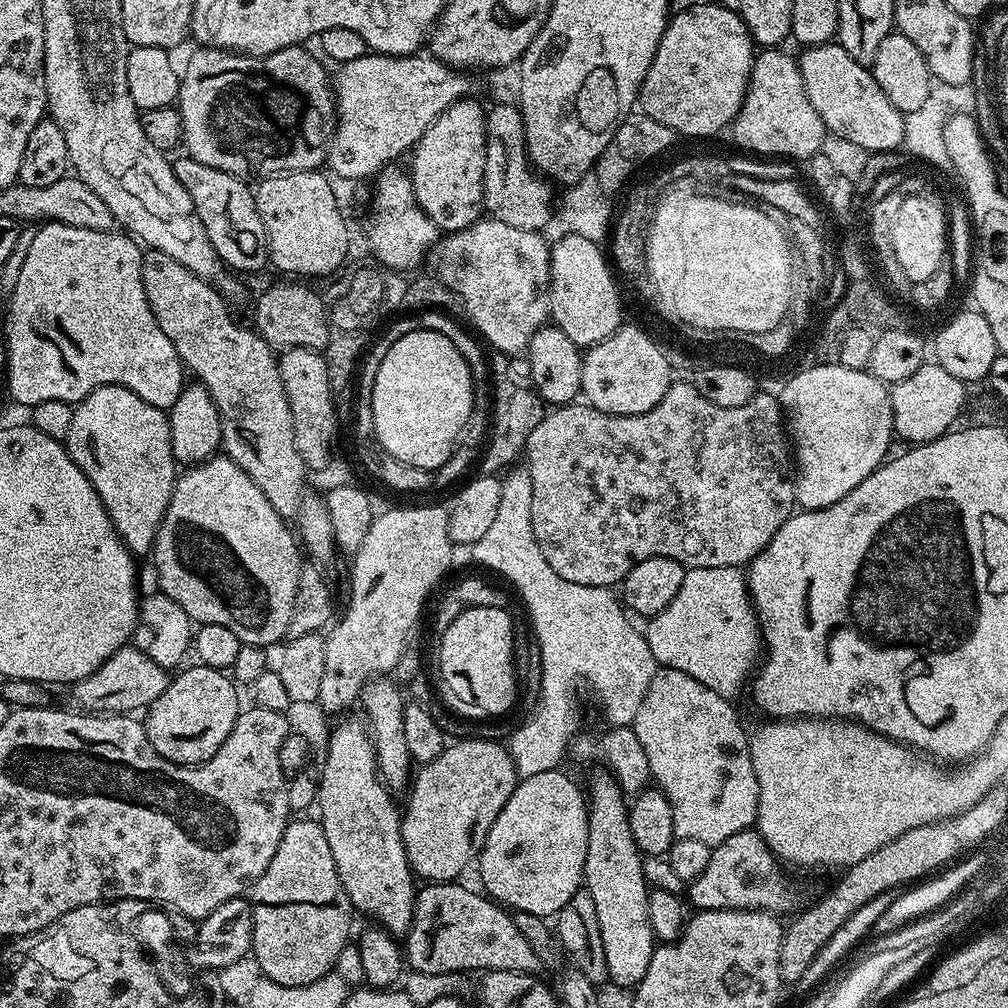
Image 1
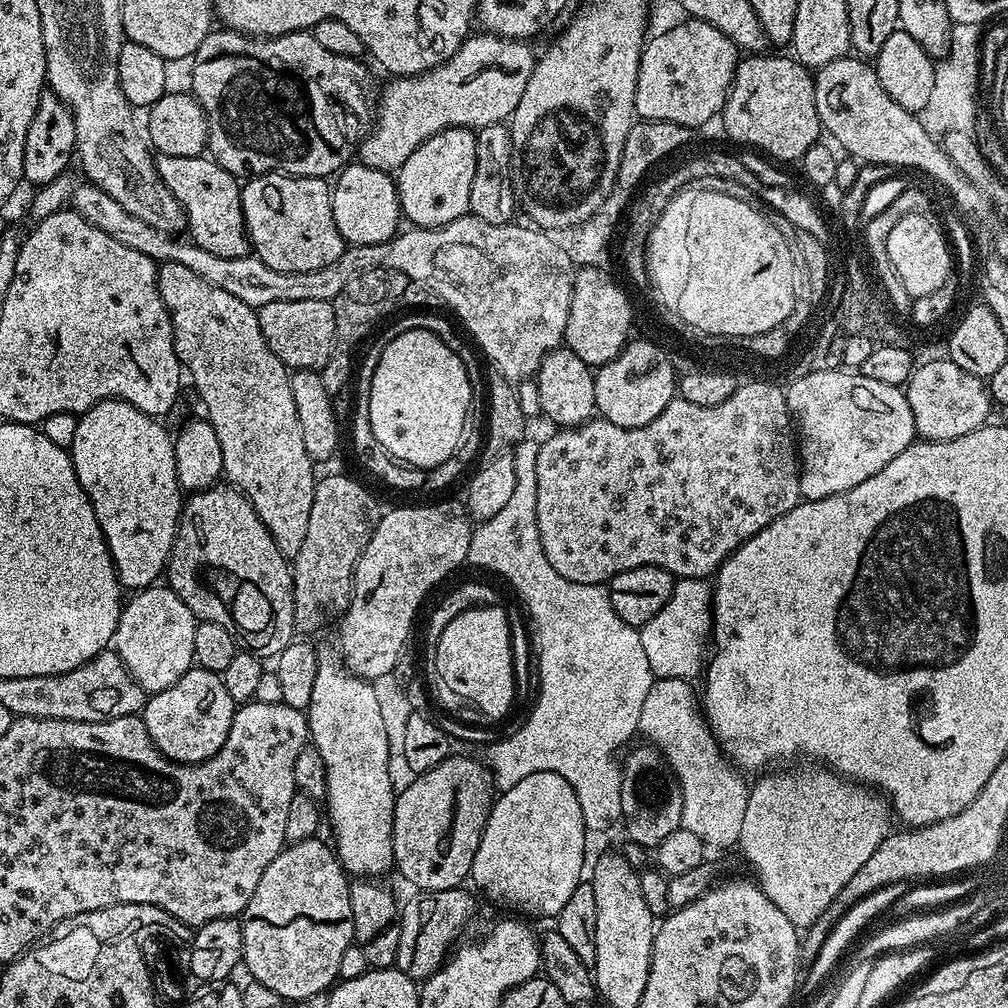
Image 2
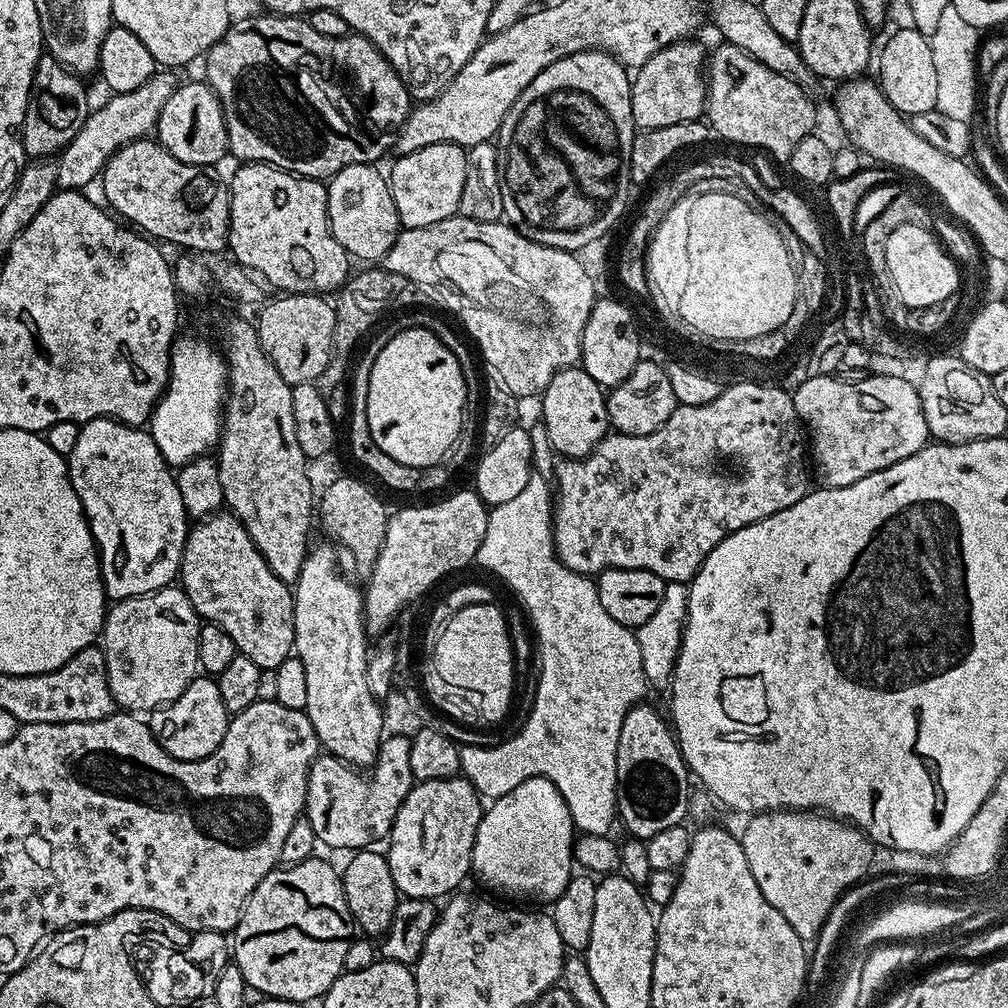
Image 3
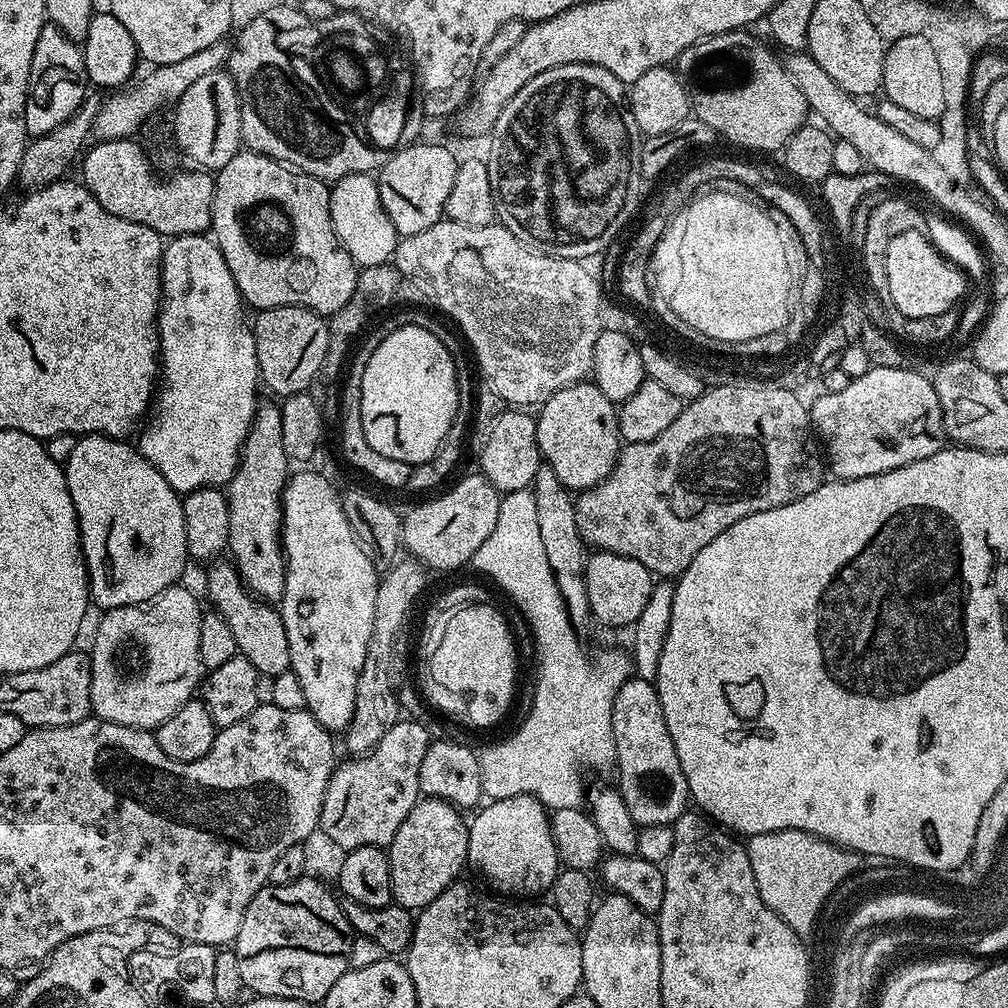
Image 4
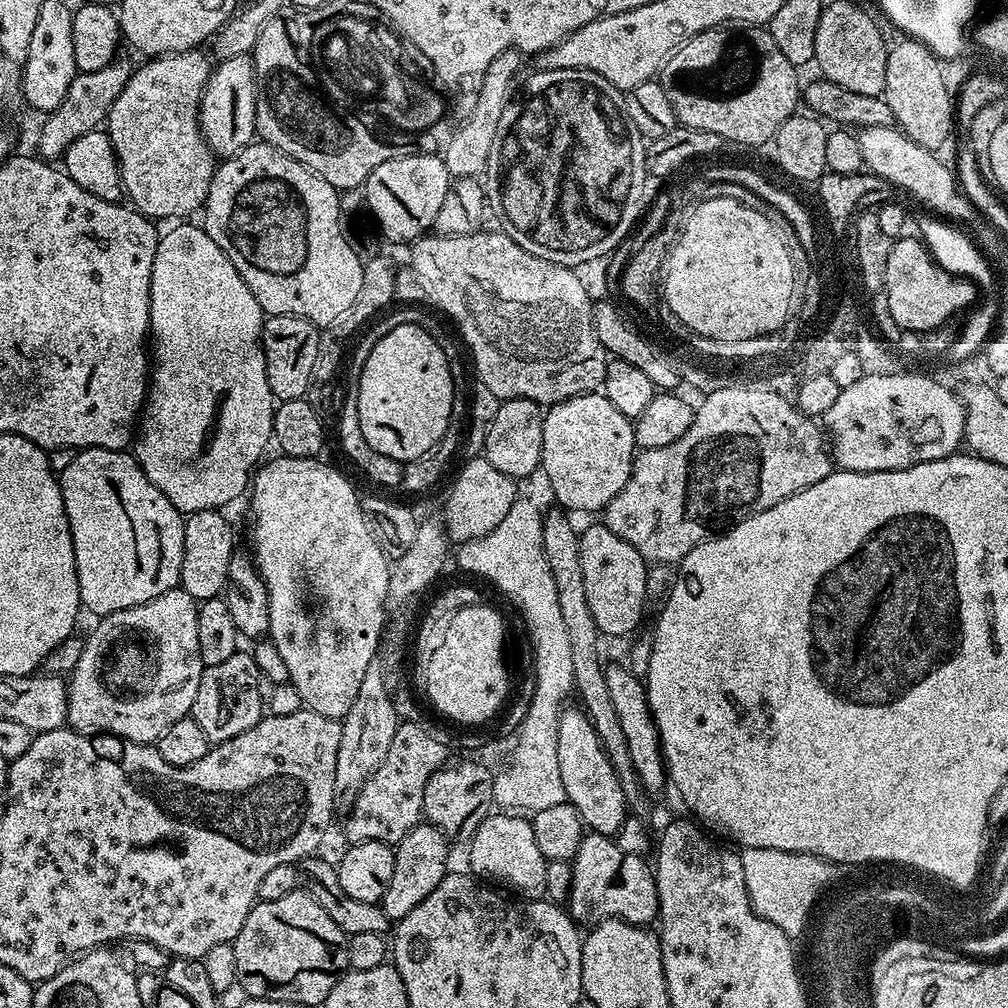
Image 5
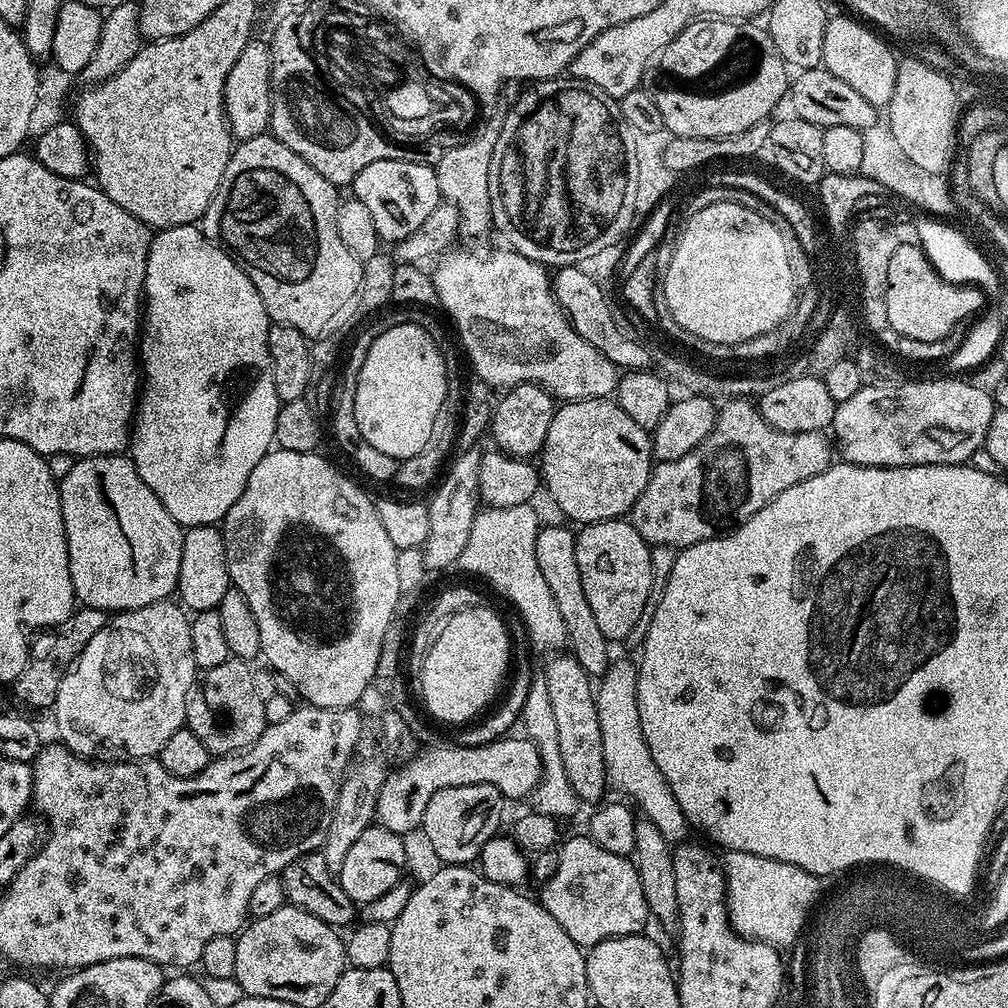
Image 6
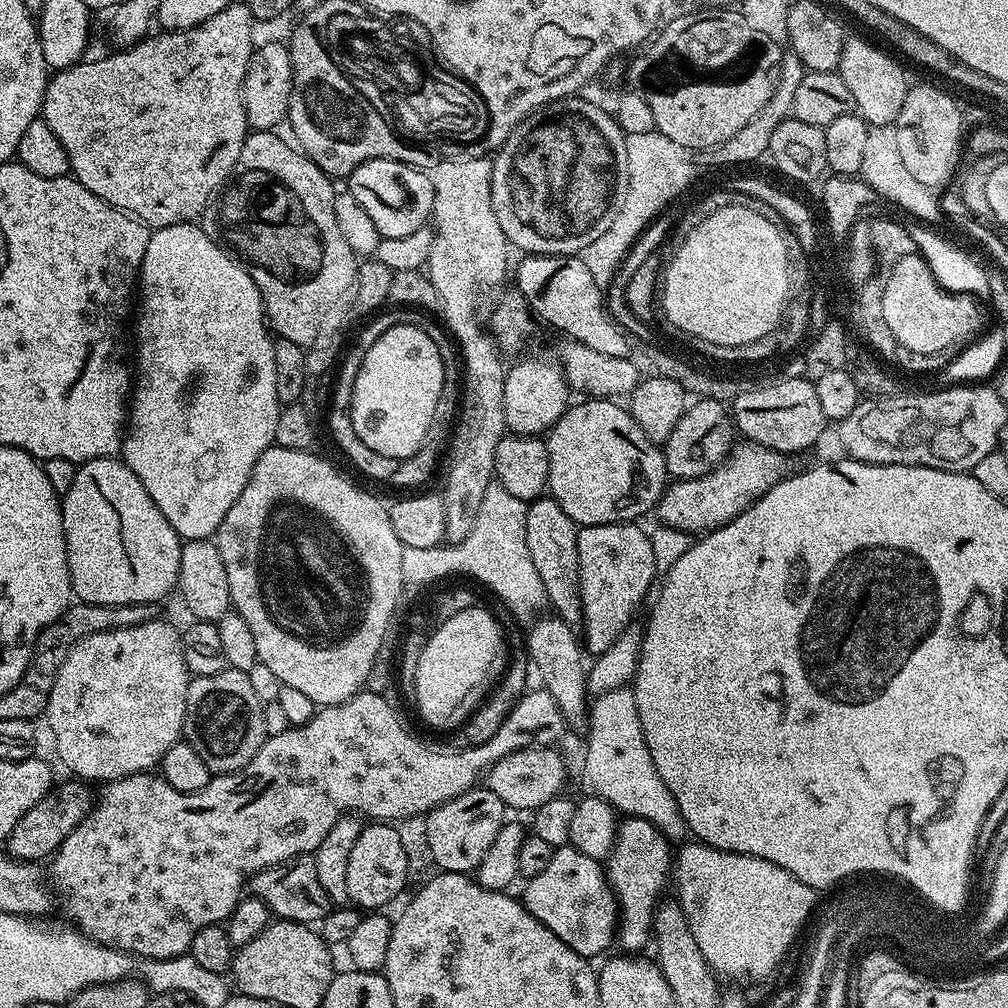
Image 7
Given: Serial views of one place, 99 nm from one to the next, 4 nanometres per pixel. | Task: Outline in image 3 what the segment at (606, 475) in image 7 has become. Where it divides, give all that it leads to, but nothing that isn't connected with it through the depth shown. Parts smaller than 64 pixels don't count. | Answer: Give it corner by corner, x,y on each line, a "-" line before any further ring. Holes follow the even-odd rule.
573,366
562,369
554,378
550,378
550,386
542,394
544,400
544,413
542,419
546,426
546,432
549,434
549,441
556,454
564,458
579,458
588,456
594,450
594,446
603,436
607,436
610,431
608,422
608,401
606,399
605,389
601,388
590,374
584,372
583,367

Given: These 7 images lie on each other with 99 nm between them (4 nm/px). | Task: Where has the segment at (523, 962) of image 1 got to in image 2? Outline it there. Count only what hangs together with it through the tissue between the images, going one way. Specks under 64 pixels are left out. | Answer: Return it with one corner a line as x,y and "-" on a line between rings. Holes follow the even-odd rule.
463,887
433,892
420,890
412,894
416,896
403,901
395,962
395,967
399,968
402,974
414,981
423,982
434,975
449,959
454,945
461,939
460,931
471,922
472,911
476,908
471,894
464,891

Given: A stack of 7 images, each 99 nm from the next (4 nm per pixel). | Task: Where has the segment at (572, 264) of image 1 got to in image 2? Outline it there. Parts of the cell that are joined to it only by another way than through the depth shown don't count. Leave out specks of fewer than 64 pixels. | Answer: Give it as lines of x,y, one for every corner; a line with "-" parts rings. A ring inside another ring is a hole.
588,266
572,277
572,297
570,298
570,318
566,318
564,344
582,362
589,366
599,366
610,362
629,343
628,331
632,328
632,304
628,296
596,266

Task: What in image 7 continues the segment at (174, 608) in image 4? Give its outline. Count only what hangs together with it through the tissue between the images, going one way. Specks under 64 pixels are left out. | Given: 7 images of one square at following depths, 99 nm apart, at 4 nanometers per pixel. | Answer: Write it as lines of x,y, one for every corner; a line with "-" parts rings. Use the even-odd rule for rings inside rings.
164,618
147,620
138,626
90,634
72,647
54,690
50,690
46,721
56,739
60,760
73,777
84,782
121,780
135,772
147,772
181,739
186,714
186,690
190,673
180,645
181,633
175,632

